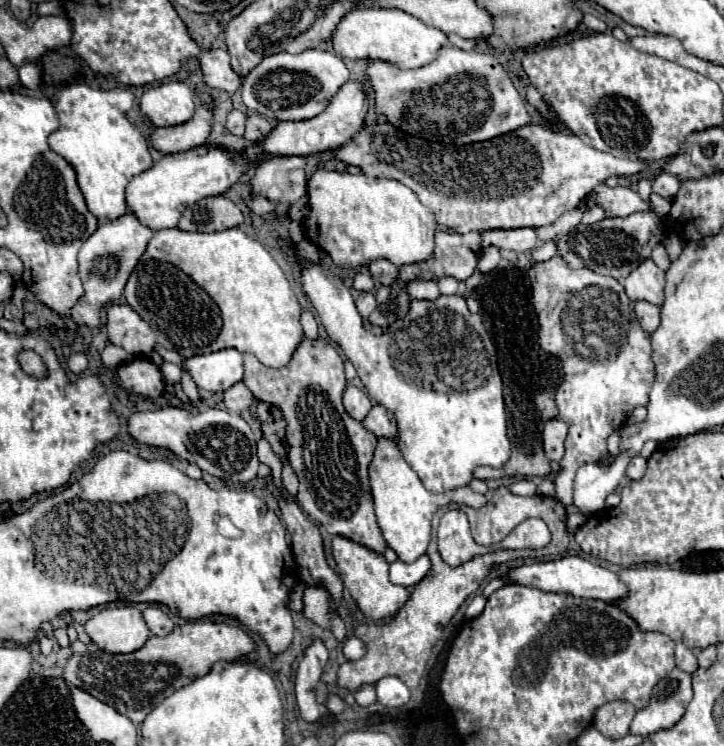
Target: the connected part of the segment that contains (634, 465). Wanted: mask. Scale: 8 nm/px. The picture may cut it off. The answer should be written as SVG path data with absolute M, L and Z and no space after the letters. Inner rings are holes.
M636 456L632 458L632 462L628 464L628 470L626 470L626 476L632 478L632 480L640 480L646 472L646 460L642 456Z

